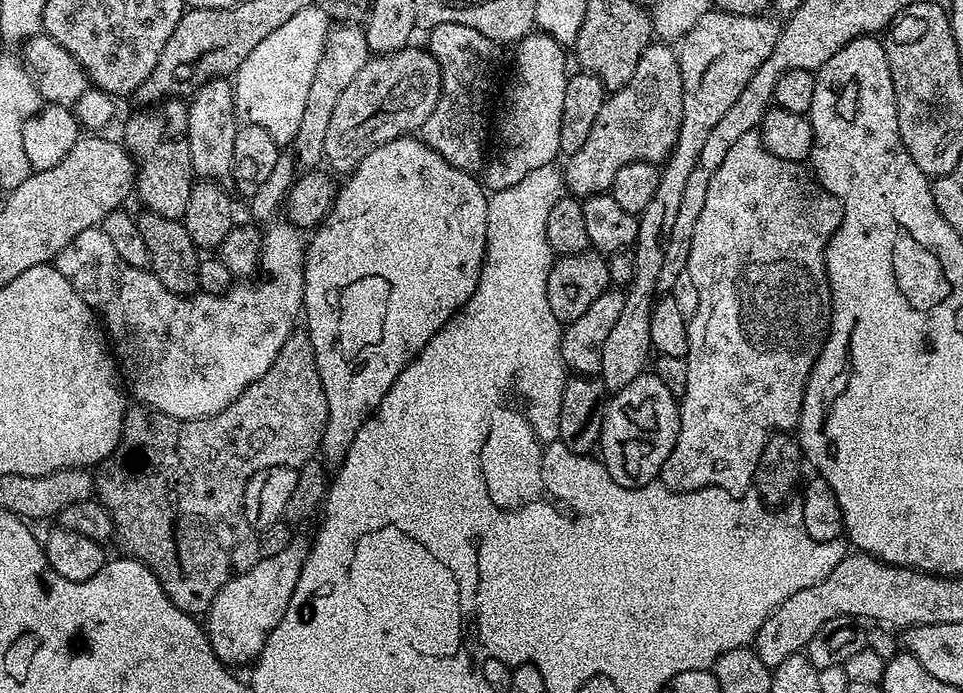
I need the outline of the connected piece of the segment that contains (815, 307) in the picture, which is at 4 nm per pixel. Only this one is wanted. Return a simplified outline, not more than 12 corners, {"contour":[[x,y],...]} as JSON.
{"contour":[[742,134],[687,272],[670,491],[753,487],[832,326],[844,205]]}

